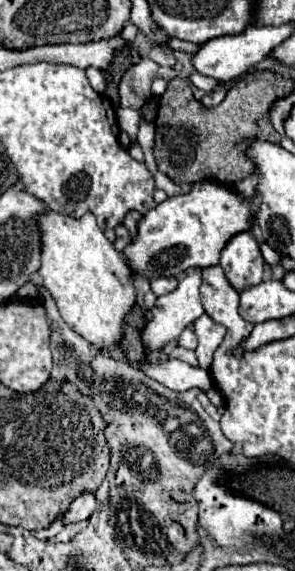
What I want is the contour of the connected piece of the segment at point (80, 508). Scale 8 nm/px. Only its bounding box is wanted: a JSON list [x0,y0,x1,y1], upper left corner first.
[61,493,97,523]

